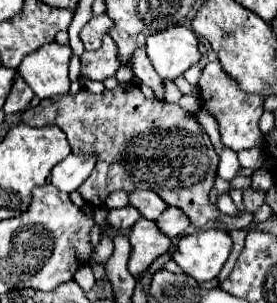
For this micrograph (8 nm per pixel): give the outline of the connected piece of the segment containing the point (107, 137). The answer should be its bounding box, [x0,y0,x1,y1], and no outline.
[22,83,252,230]

